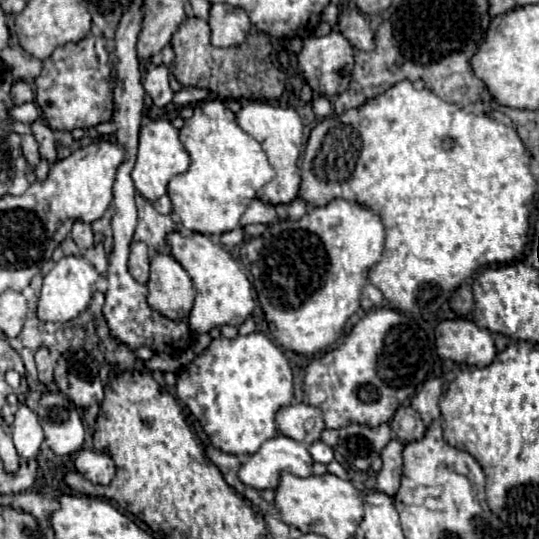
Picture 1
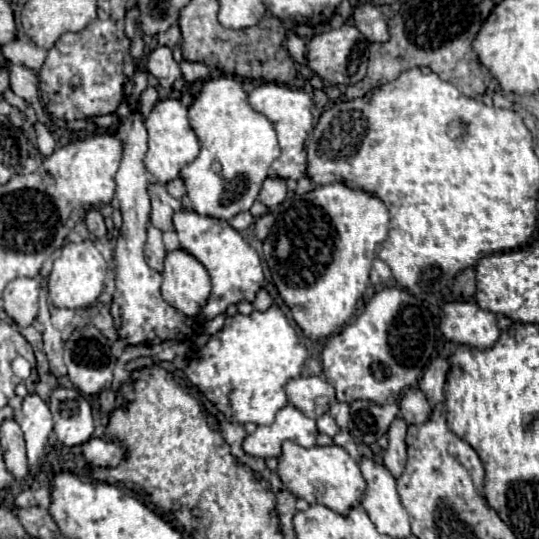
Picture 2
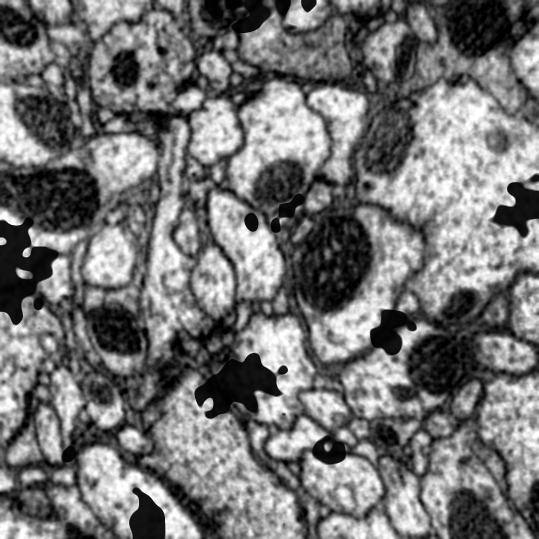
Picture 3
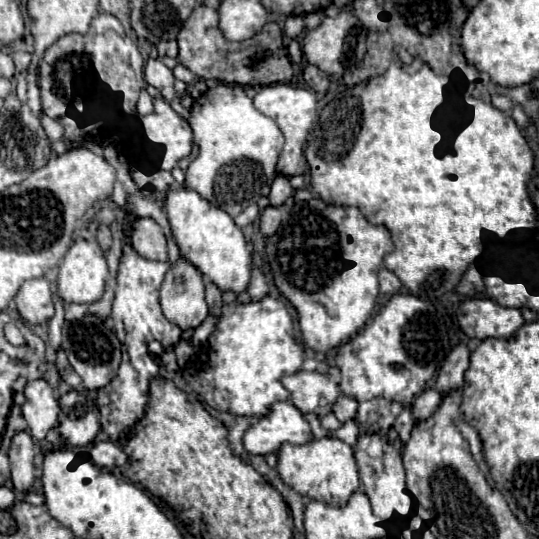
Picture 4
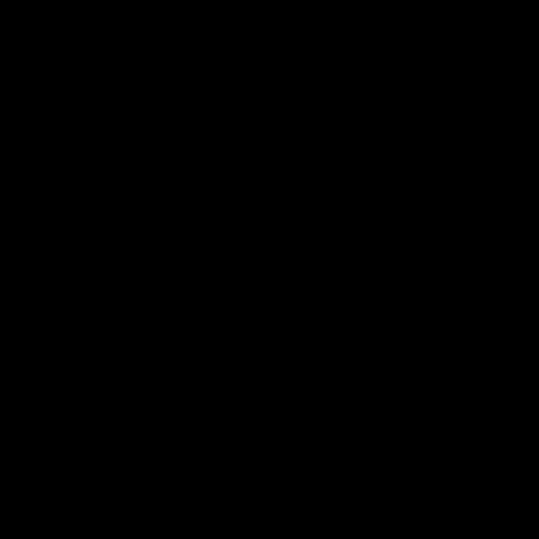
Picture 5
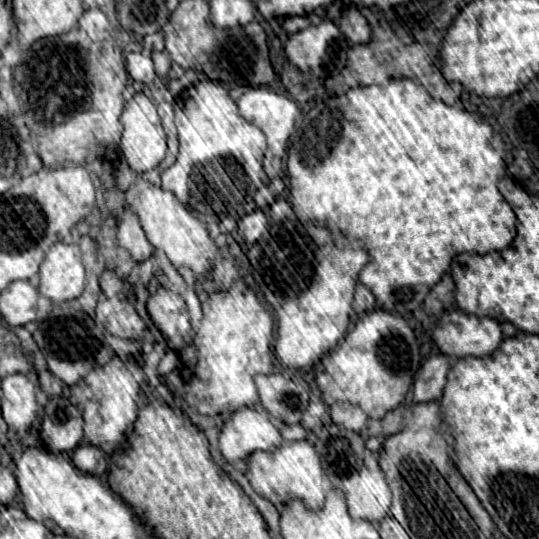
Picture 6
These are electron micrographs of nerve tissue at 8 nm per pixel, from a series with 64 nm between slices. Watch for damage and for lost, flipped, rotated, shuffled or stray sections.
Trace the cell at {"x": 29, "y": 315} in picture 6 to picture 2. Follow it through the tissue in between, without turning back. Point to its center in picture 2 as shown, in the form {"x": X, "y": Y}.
{"x": 21, "y": 299}

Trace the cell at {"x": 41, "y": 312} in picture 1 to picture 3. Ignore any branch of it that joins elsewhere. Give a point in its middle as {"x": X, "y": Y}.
{"x": 111, "y": 253}

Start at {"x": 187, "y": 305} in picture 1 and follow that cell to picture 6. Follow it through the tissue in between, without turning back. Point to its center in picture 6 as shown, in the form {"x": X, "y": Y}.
{"x": 168, "y": 312}

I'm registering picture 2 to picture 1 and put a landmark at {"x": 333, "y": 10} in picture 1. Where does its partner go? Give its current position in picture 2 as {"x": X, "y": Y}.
{"x": 346, "y": 1}

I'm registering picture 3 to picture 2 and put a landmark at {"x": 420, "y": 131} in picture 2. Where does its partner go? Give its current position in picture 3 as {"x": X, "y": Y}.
{"x": 462, "y": 141}

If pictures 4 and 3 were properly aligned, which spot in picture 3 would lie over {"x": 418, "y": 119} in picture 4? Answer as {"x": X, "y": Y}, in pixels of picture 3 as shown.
{"x": 462, "y": 136}

